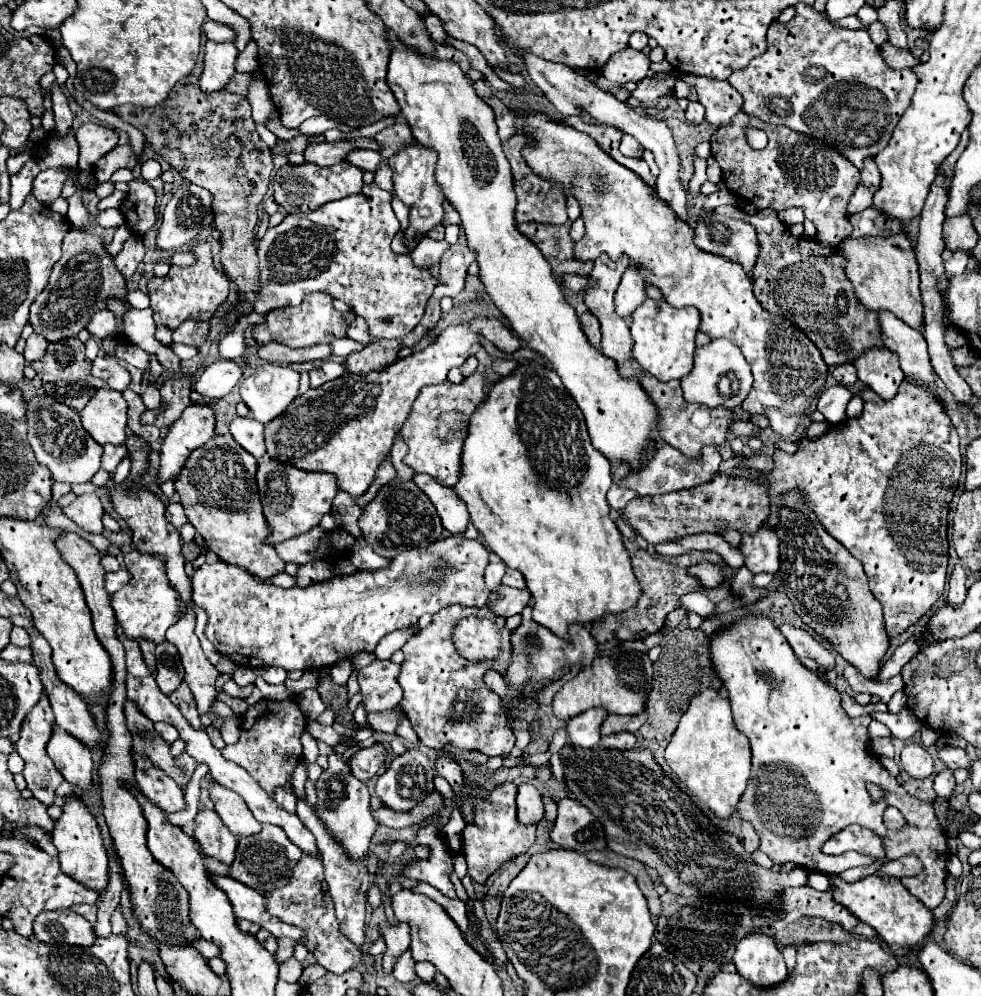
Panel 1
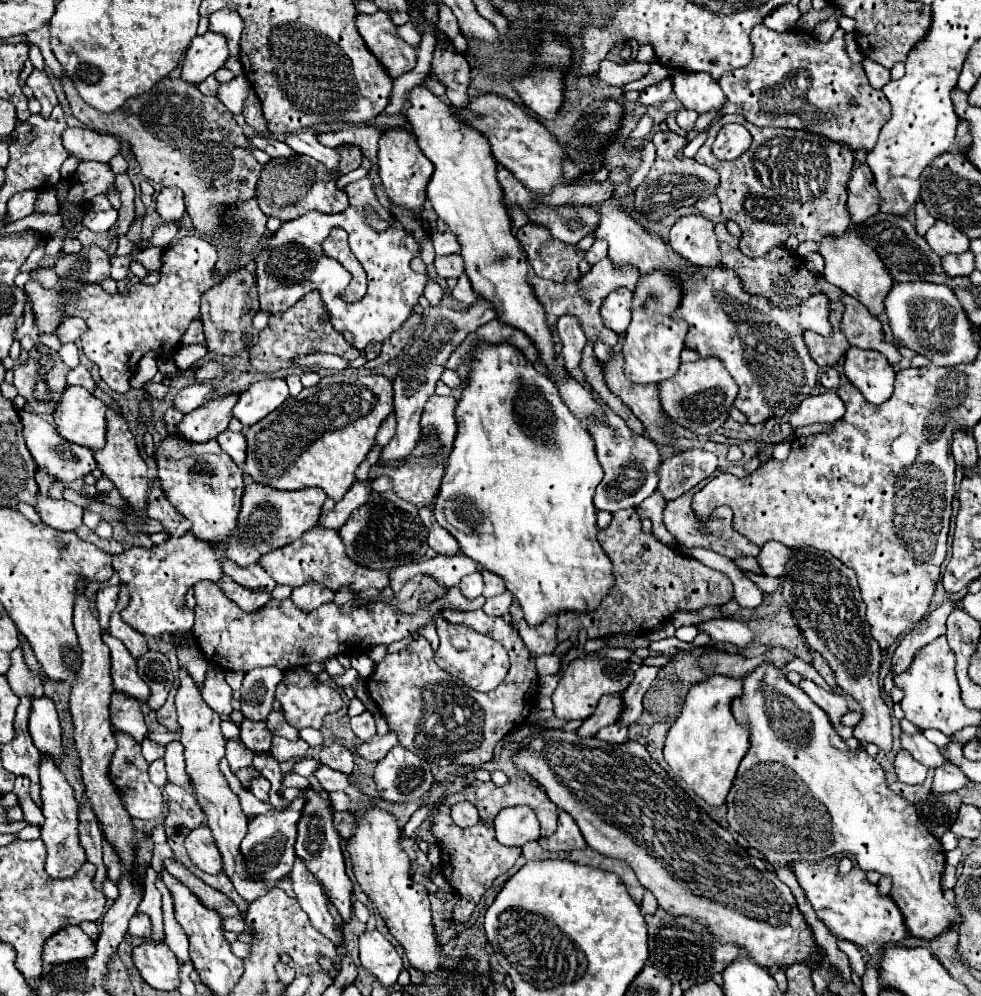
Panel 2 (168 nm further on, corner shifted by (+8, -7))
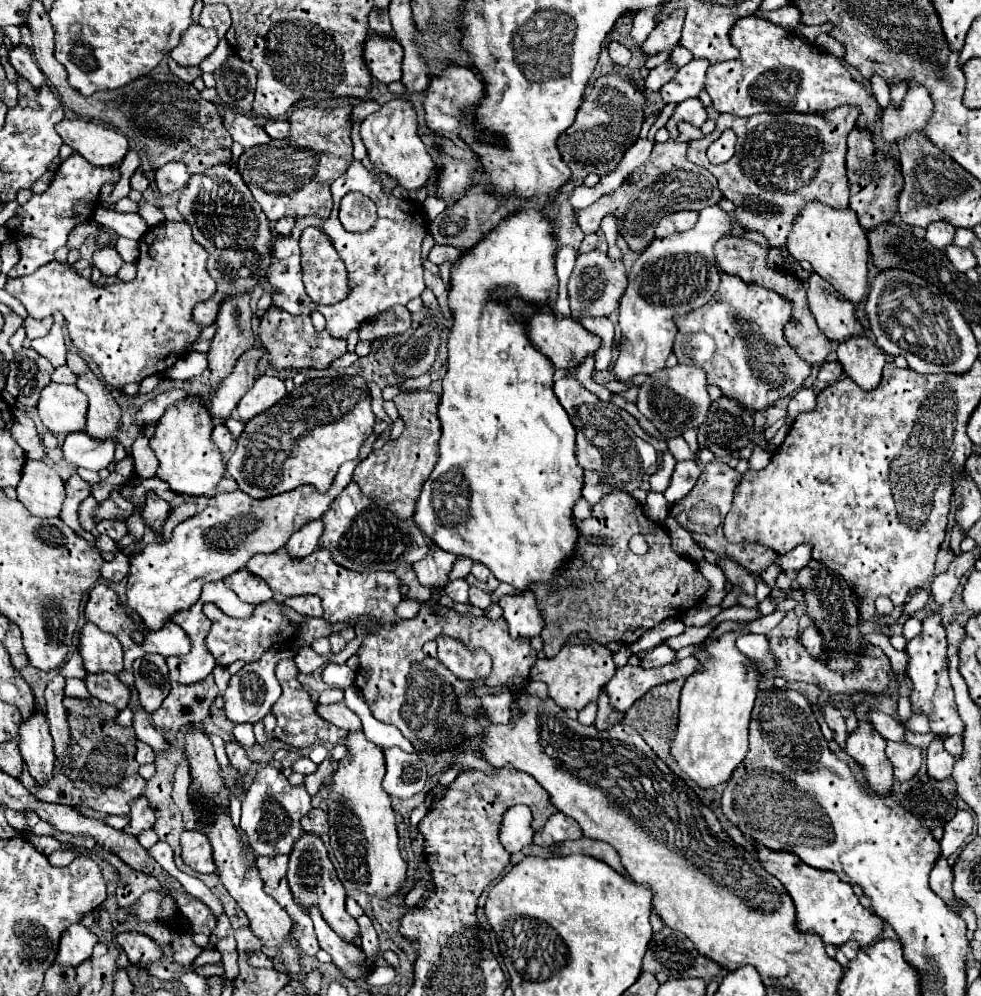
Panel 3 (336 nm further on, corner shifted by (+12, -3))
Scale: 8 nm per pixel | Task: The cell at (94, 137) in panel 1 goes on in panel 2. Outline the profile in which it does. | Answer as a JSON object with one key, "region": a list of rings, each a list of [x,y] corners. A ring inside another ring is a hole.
{"region":[[[68,127],[62,135],[64,147],[80,163],[84,161],[110,161],[120,151],[120,141],[112,135],[100,135],[92,129]]]}

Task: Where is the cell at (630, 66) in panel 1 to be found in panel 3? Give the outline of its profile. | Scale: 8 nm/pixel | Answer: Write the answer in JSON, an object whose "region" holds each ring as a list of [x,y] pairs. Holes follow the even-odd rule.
{"region":[[[676,9],[672,11],[672,15],[668,15],[668,19],[656,23],[656,27],[652,29],[652,33],[642,45],[644,53],[654,55],[662,49],[674,49],[680,41],[682,23],[684,23],[684,9]]]}

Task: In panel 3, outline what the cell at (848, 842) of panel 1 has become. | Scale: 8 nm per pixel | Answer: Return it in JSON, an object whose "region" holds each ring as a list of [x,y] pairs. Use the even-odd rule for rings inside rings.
{"region":[[[752,841],[752,845],[756,847],[760,865],[780,883],[784,883],[788,895],[792,897],[796,907],[796,927],[800,931],[816,933],[826,945],[844,945],[846,941],[870,945],[882,933],[884,921],[864,909],[858,897],[852,893],[852,887],[848,883],[842,883],[832,871],[812,869],[810,865],[804,865],[800,857],[788,851],[772,851],[768,847],[756,845],[756,841]]]}

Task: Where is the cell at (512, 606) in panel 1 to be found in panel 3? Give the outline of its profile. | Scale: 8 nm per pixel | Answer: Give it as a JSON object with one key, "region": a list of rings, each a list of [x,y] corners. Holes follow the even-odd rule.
{"region":[[[470,585],[470,605],[480,607],[480,609],[488,609],[488,607],[492,605],[492,599],[490,599],[488,593],[484,593],[484,591],[480,591],[478,587]]]}

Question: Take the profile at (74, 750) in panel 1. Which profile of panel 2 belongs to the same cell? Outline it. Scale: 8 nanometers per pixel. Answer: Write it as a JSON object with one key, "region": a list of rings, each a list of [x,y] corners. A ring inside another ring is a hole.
{"region":[[[38,697],[32,701],[30,735],[42,755],[52,757],[54,761],[60,761],[64,757],[60,719],[58,719],[58,711],[52,699]]]}

